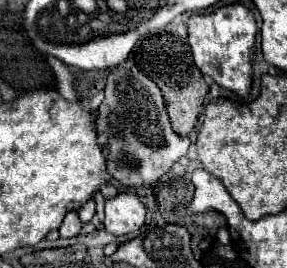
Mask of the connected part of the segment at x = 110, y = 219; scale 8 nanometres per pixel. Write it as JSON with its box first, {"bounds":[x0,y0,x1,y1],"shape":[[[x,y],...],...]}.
{"bounds":[105,193,145,235],"shape":[[[119,193],[105,203],[105,231],[113,235],[127,235],[137,231],[145,221],[145,207],[137,195]]]}

